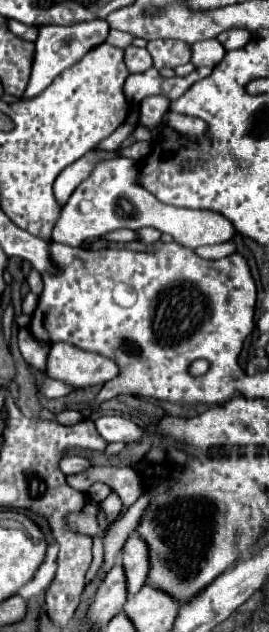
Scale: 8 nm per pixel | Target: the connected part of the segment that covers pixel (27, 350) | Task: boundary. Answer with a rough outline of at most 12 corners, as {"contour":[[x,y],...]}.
{"contour":[[19,327],[19,351],[33,369],[47,371],[51,347]]}

